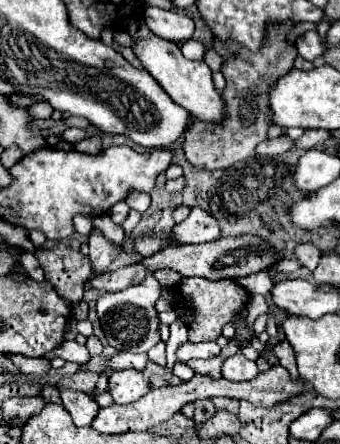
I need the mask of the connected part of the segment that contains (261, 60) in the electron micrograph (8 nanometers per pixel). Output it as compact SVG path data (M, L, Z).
M285 26L285 30L277 34L277 38L269 38L269 42L265 42L265 46L257 54L241 50L241 46L225 46L225 50L221 50L217 42L213 44L213 48L225 58L225 64L221 68L227 80L227 88L223 94L225 118L217 124L209 124L203 120L193 122L183 142L187 162L203 170L221 170L239 160L251 158L255 154L255 146L267 140L269 122L265 122L265 90L269 90L269 82L275 82L281 74L287 74L293 68L297 50L293 50L293 46L285 42L285 34L291 28L293 26Z

